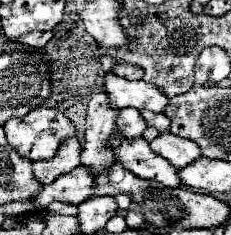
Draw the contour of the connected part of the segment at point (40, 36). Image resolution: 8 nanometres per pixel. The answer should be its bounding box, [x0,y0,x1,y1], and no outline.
[19,31,53,47]

